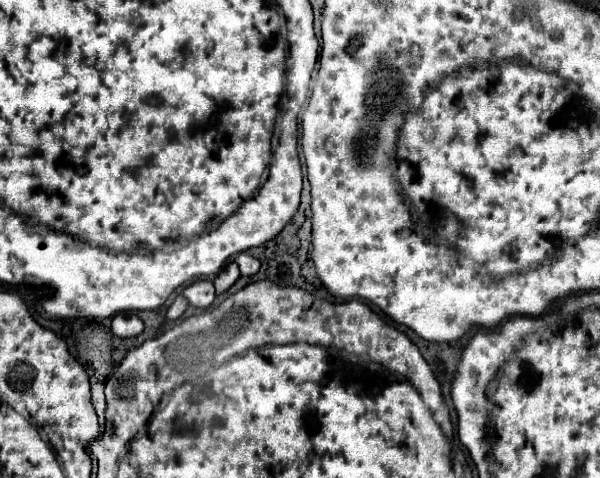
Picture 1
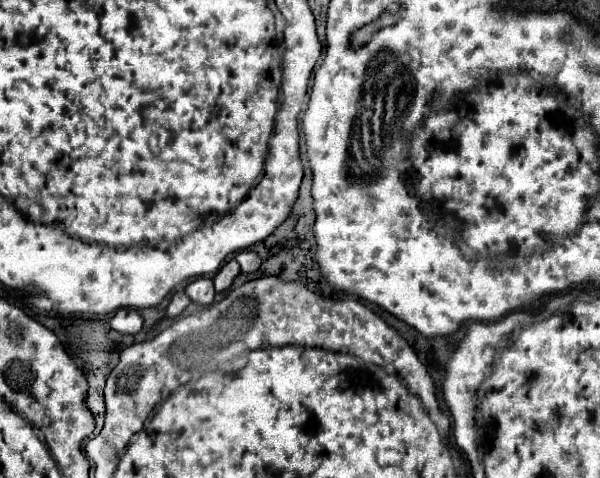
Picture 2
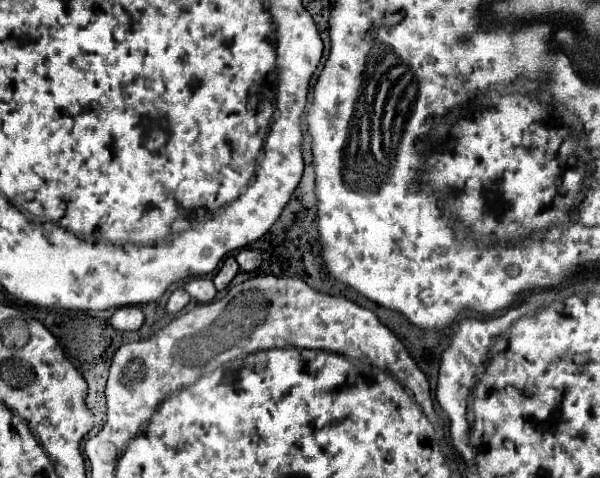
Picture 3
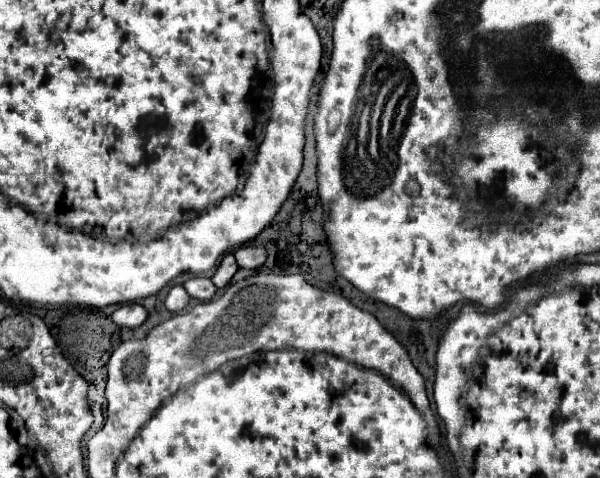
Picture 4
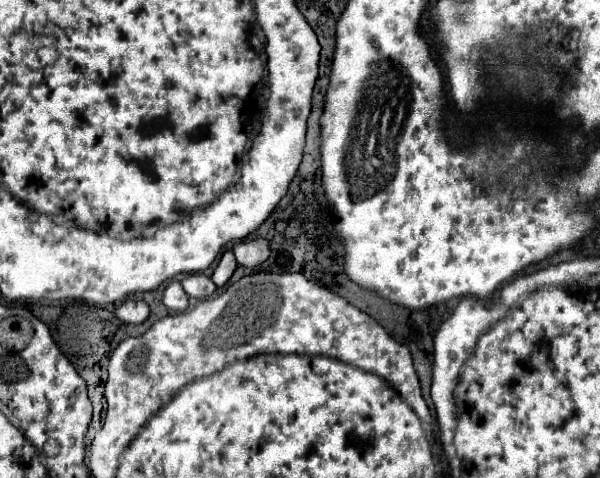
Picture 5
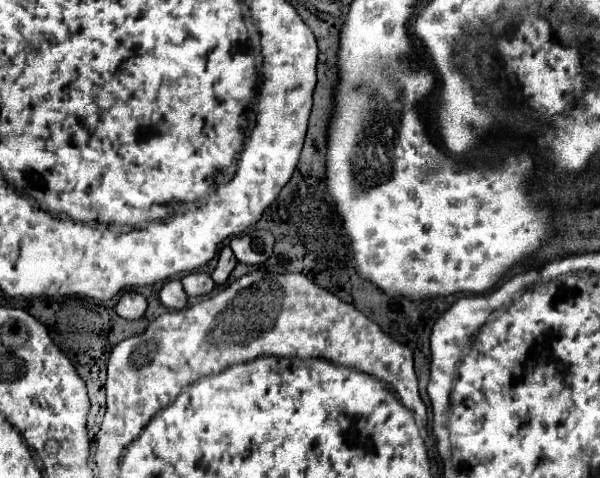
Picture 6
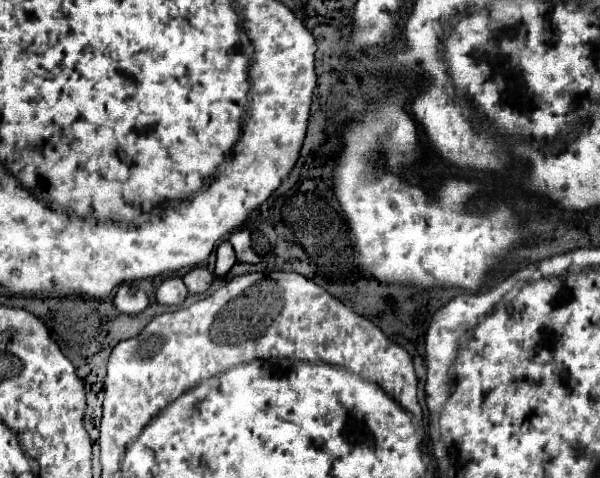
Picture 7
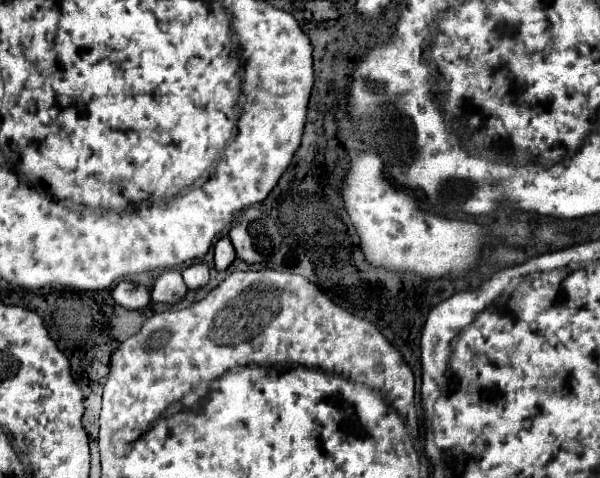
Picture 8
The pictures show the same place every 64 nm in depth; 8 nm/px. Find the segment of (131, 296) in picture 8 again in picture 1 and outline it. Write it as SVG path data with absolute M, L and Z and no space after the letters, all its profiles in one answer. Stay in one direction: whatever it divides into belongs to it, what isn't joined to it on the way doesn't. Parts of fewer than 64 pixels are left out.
M116 314L112 318L110 330L118 338L132 338L144 330L144 324L136 314Z

